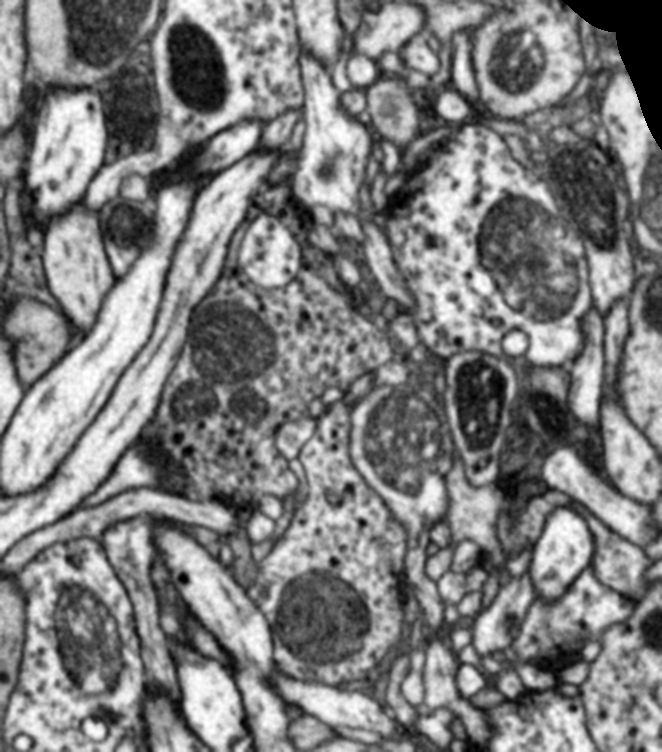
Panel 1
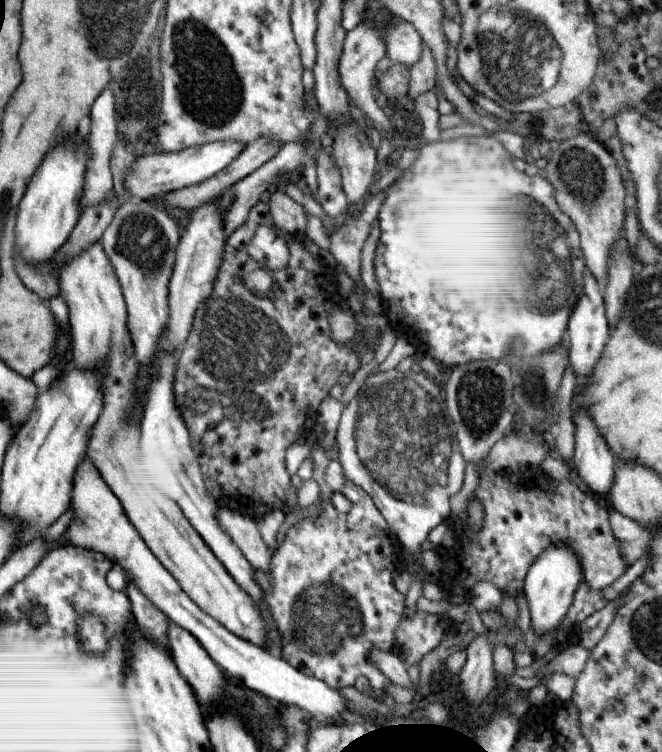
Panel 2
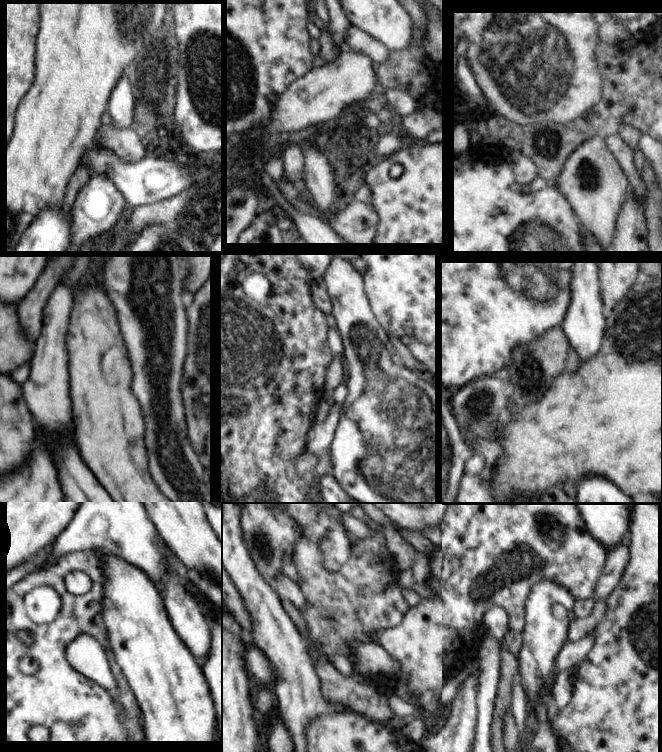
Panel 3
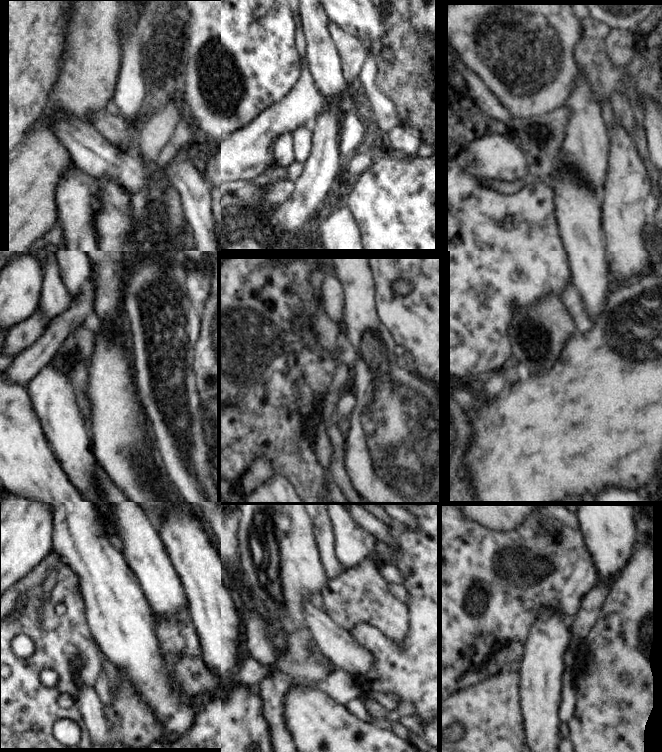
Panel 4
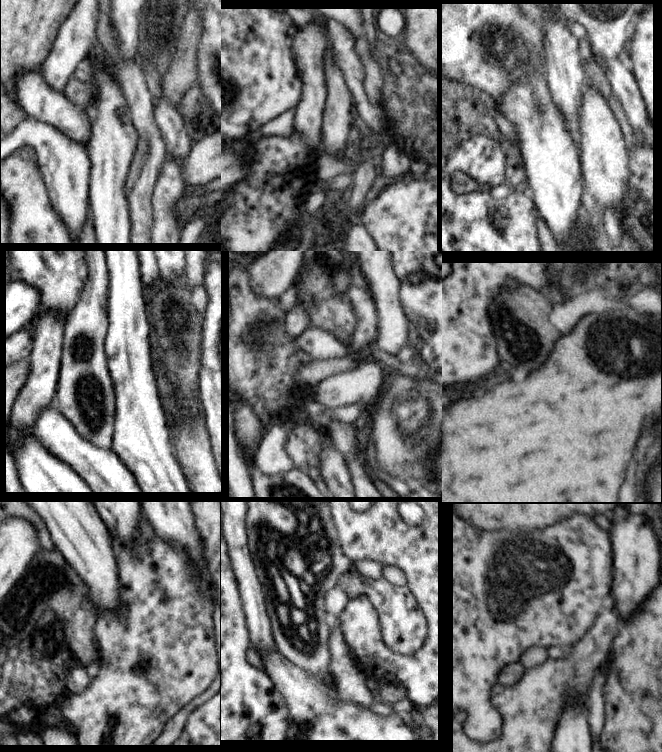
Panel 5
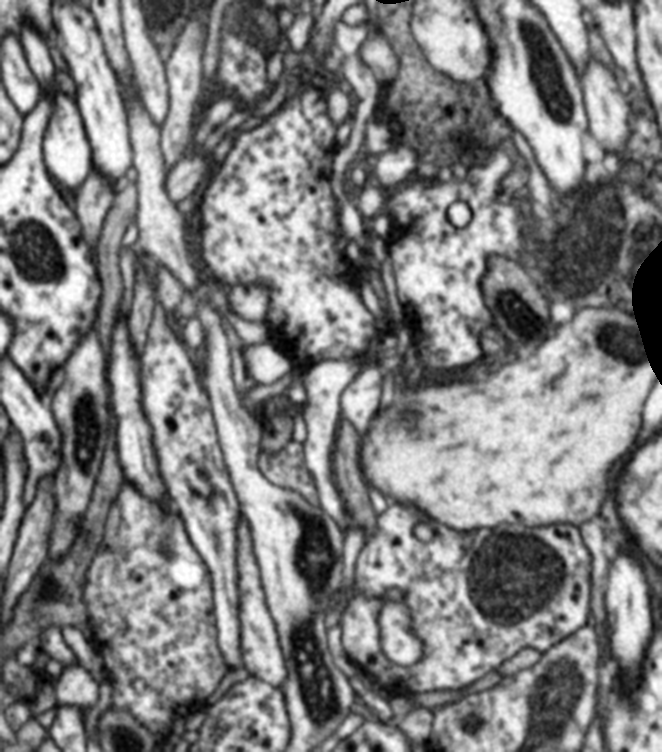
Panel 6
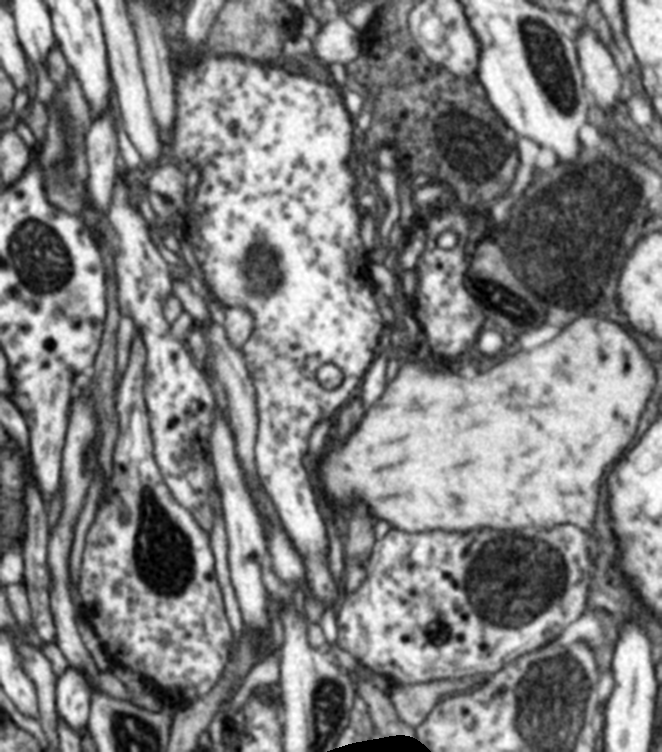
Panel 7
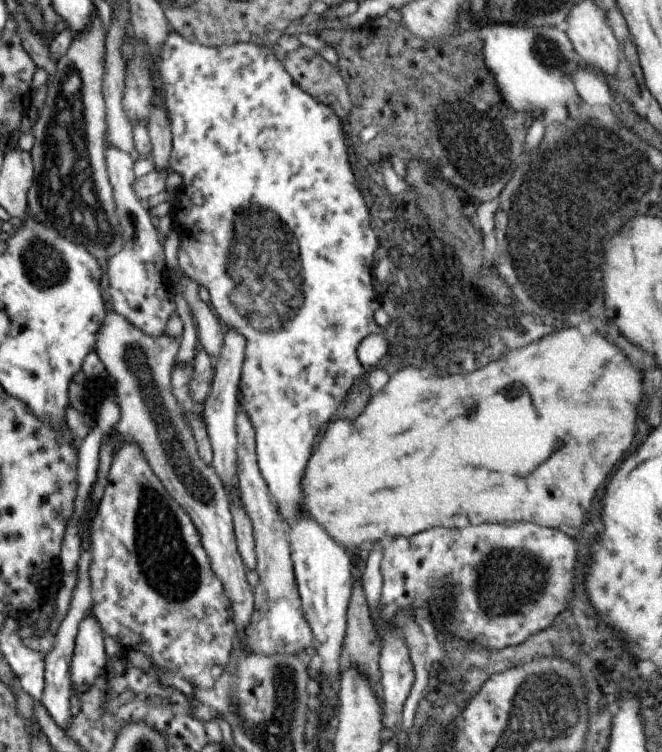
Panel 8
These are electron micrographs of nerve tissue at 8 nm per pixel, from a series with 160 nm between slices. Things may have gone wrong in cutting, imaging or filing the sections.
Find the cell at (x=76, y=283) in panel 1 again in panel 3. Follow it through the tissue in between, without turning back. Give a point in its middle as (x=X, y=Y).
(x=110, y=430)

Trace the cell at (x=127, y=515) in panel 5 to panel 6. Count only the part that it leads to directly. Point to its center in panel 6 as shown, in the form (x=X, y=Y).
(x=37, y=426)

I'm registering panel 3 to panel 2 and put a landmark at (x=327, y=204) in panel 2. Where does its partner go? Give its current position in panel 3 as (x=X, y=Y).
(x=333, y=196)

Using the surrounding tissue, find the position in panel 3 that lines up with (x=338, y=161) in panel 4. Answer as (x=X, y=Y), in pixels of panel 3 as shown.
(x=351, y=155)

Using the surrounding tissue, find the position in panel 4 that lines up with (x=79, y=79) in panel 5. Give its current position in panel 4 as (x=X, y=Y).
(x=87, y=89)

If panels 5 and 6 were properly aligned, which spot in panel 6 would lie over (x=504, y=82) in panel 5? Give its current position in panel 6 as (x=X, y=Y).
(x=513, y=79)

